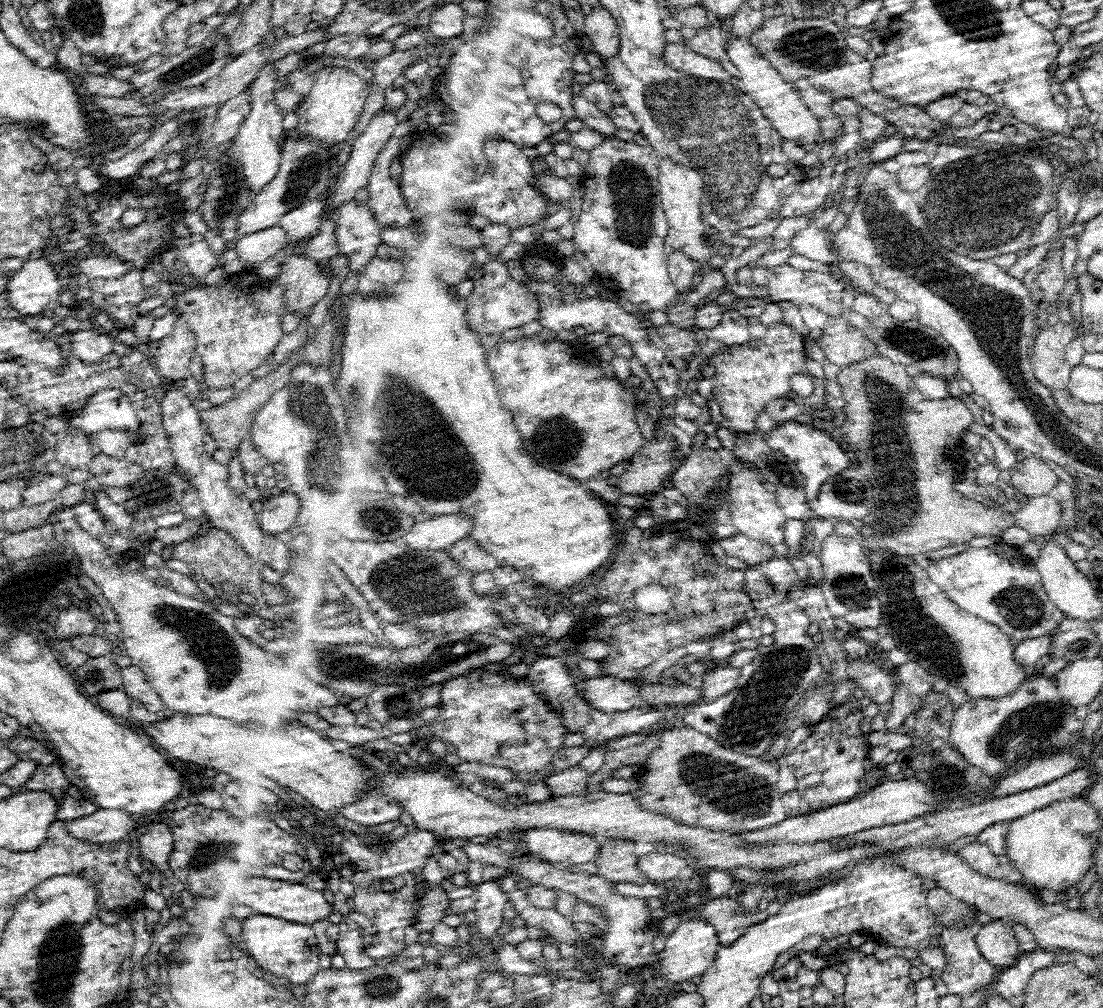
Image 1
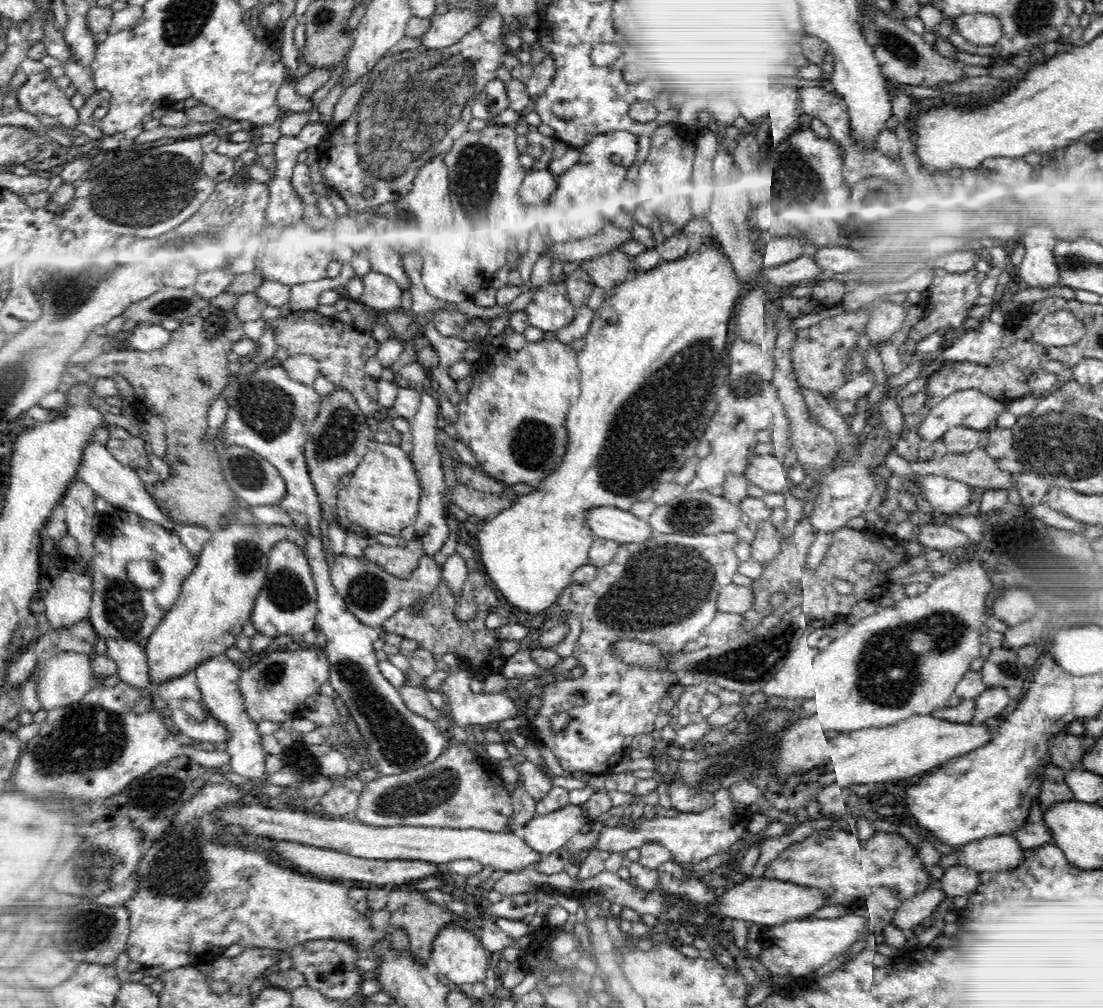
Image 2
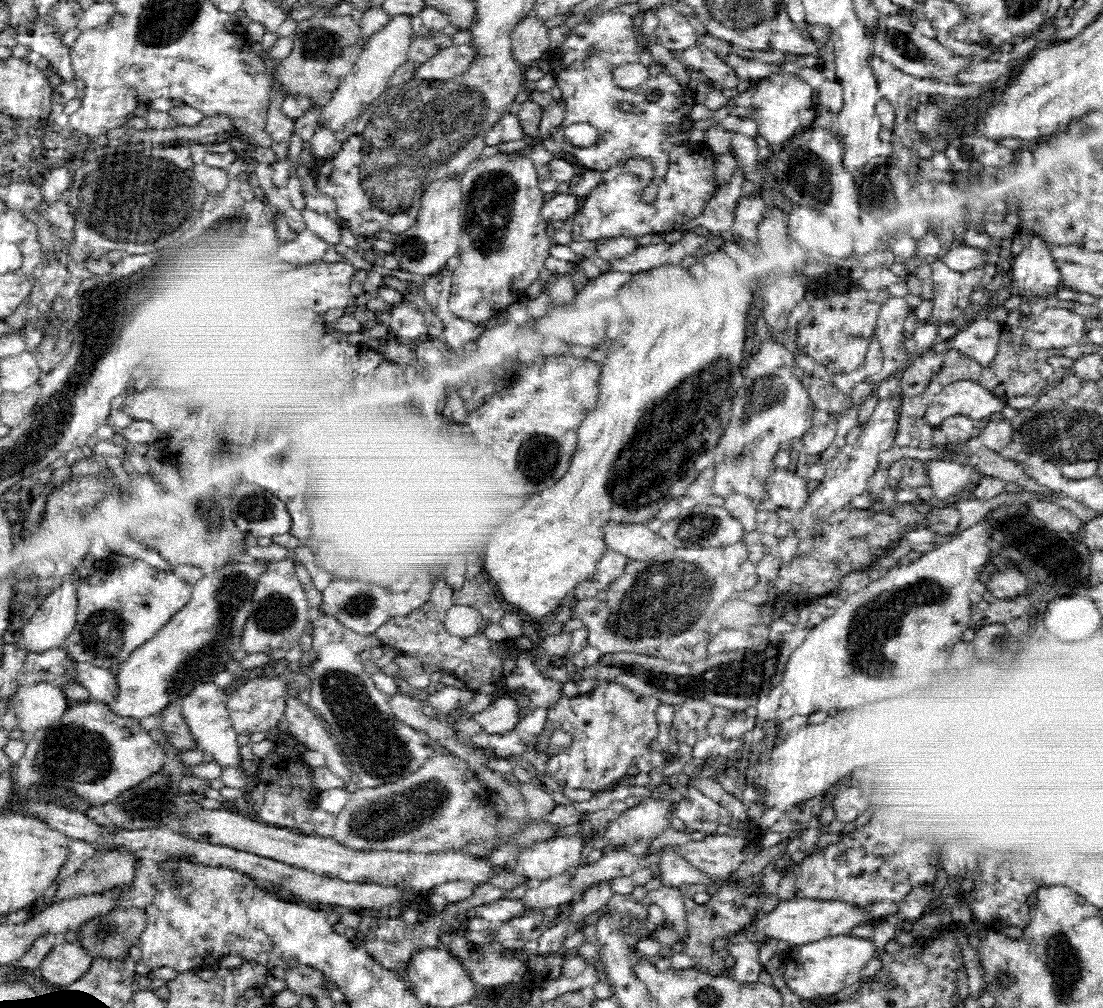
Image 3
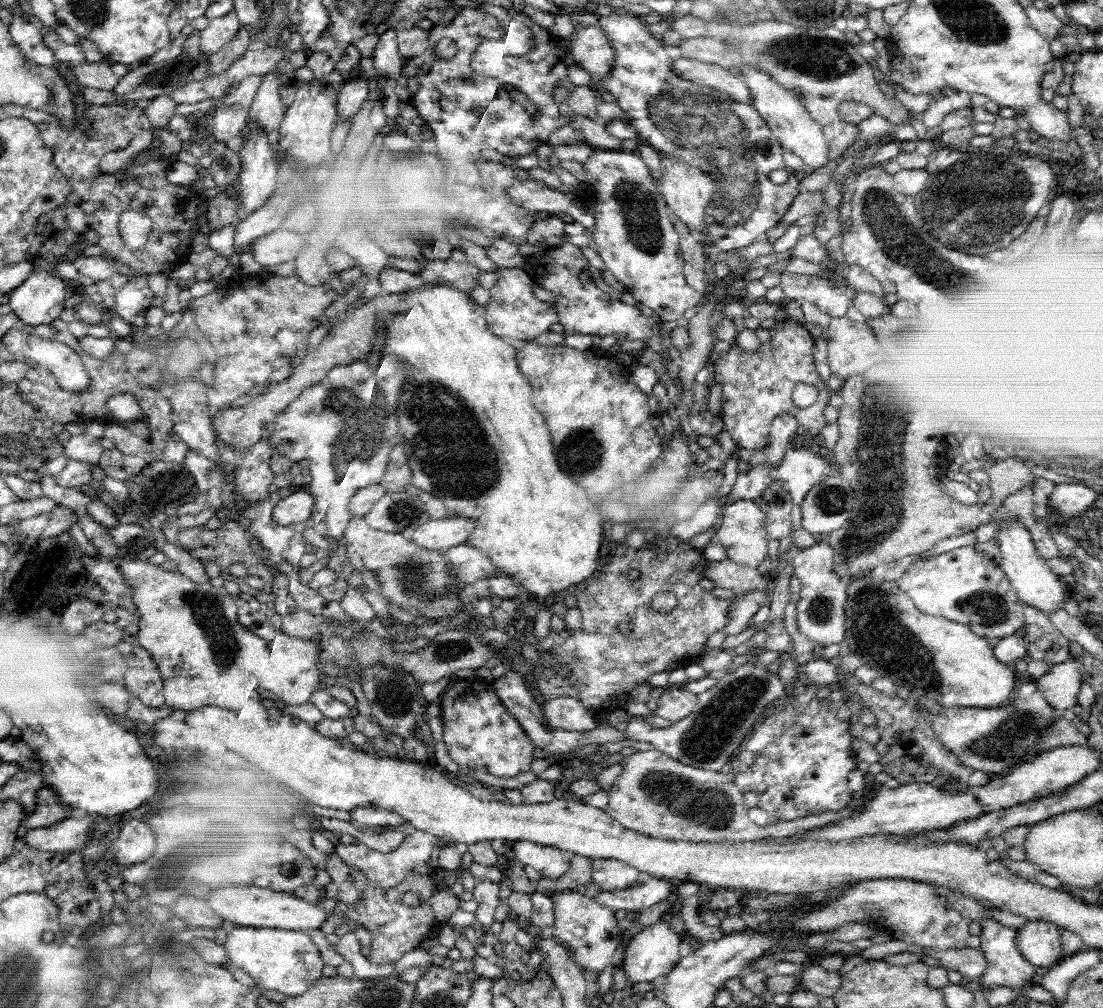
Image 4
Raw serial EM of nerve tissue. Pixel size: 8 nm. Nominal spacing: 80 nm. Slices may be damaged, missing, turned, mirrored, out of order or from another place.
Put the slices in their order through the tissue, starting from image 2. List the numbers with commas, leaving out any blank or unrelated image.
2, 3, 1, 4

